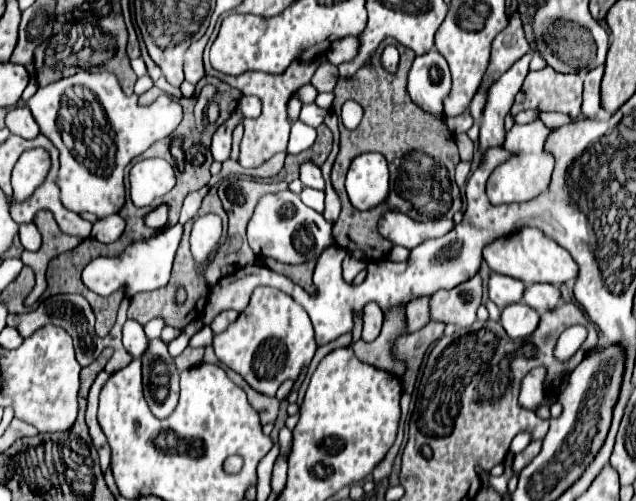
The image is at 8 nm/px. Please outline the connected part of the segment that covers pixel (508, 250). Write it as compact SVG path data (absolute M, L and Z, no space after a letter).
M522 229L506 239L490 243L484 251L484 261L490 265L494 273L516 277L526 285L534 283L564 285L568 281L576 281L578 277L578 263L572 259L572 255L538 229Z

